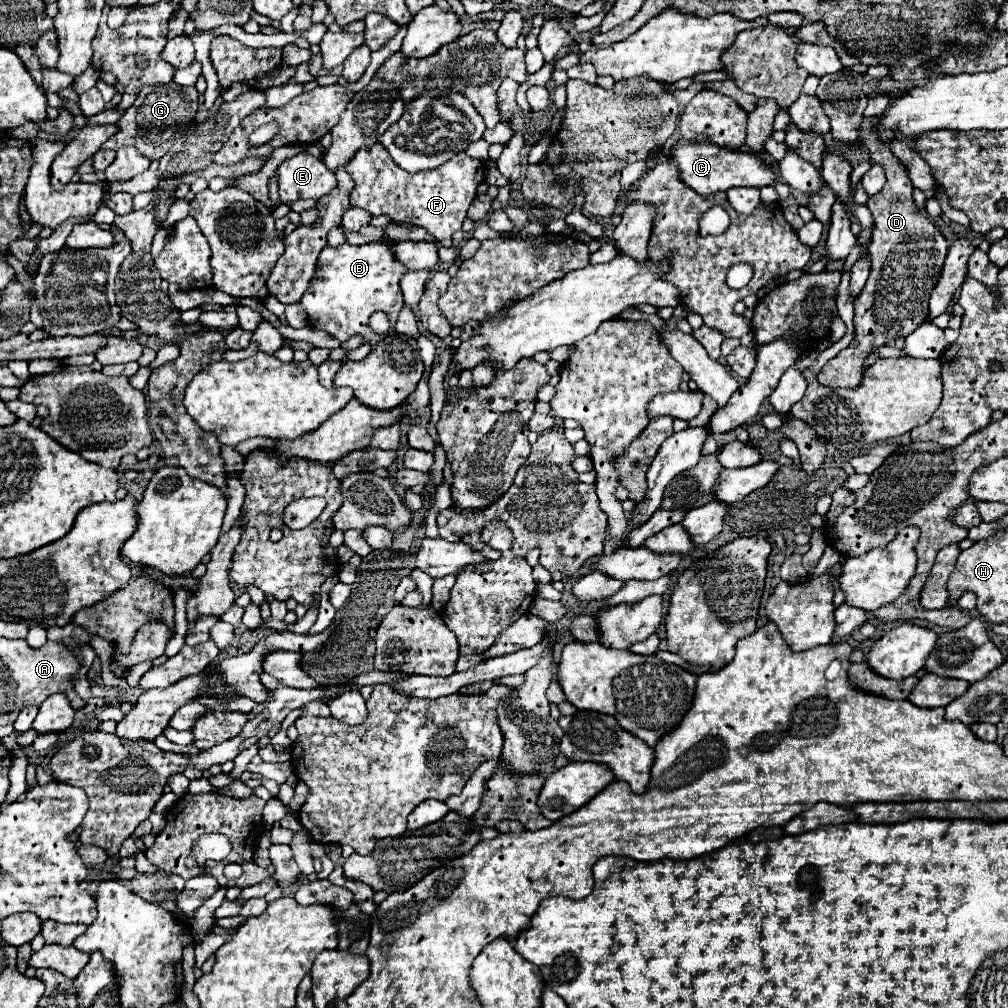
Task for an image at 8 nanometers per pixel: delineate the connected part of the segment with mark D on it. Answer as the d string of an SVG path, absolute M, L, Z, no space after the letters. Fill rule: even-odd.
M873 92L865 108L865 120L861 124L863 142L871 148L871 160L881 164L887 174L887 184L875 196L869 196L867 208L875 218L873 236L869 242L869 260L871 274L859 300L855 300L855 338L843 352L829 360L819 372L817 380L823 386L831 388L855 388L863 376L863 358L875 346L883 346L887 340L893 340L897 334L911 334L921 322L927 320L929 296L941 276L941 268L947 256L949 242L937 224L923 216L913 200L913 184L907 176L907 170L897 160L897 156L883 146L879 132L871 122L873 116L879 116L891 102L891 96L885 92Z

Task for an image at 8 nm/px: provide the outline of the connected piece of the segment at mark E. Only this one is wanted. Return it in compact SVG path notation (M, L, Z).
M309 152L283 160L277 168L277 182L281 202L285 204L293 204L299 198L319 200L337 186L335 172Z

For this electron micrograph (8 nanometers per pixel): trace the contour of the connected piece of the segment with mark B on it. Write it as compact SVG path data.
M345 242L337 248L327 246L327 256L319 256L315 278L301 298L301 304L309 314L309 324L331 334L337 340L349 340L351 336L361 334L363 342L373 348L375 342L383 340L385 336L371 332L367 320L373 312L383 310L387 312L391 322L389 334L395 332L395 322L403 308L399 280L405 272L407 268L403 268L403 264L395 260L389 242L371 242L363 246L351 246Z

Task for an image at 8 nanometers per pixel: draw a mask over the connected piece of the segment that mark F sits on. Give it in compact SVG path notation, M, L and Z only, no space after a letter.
M381 142L371 148L361 148L351 162L345 166L349 176L355 182L351 190L351 206L367 210L371 216L387 214L393 222L413 222L429 230L443 246L451 246L451 236L457 232L467 216L477 186L485 178L485 164L481 160L469 158L465 152L455 154L447 164L423 170L423 172L405 172L401 170Z

